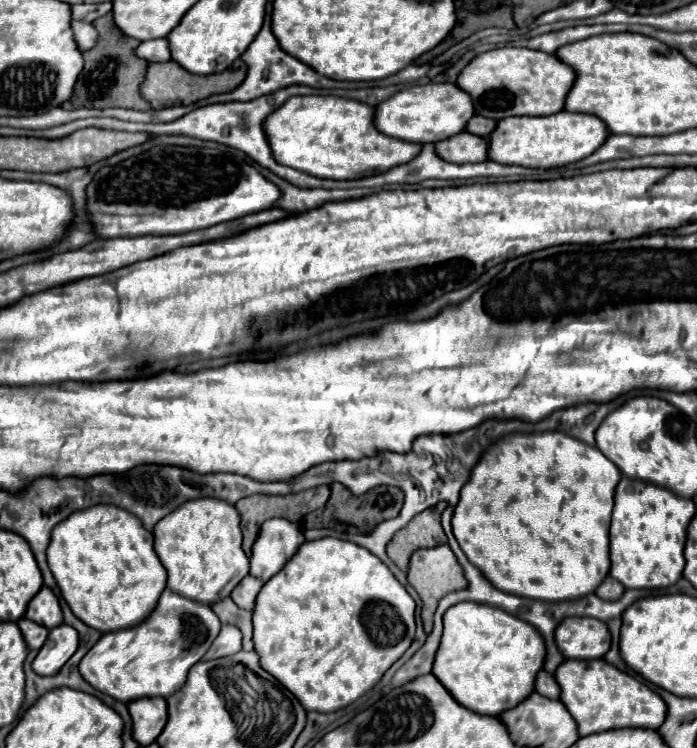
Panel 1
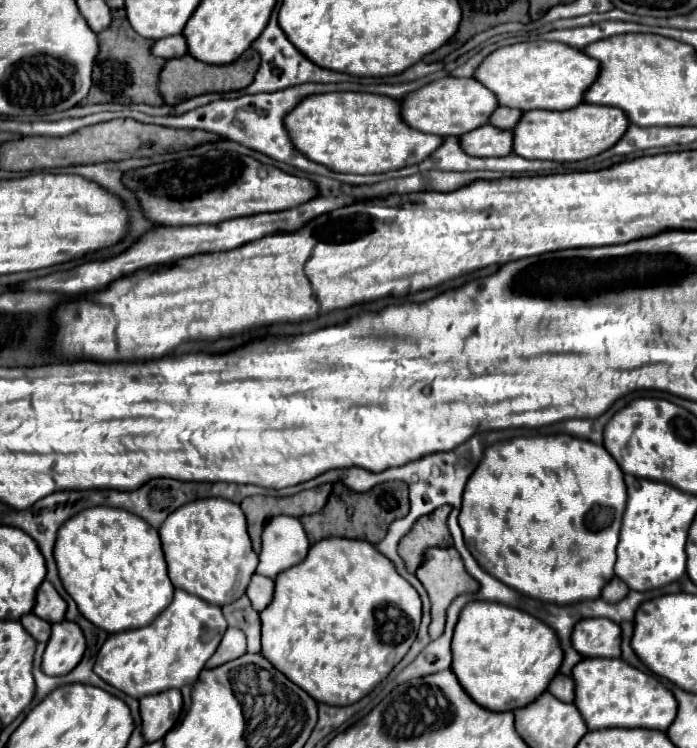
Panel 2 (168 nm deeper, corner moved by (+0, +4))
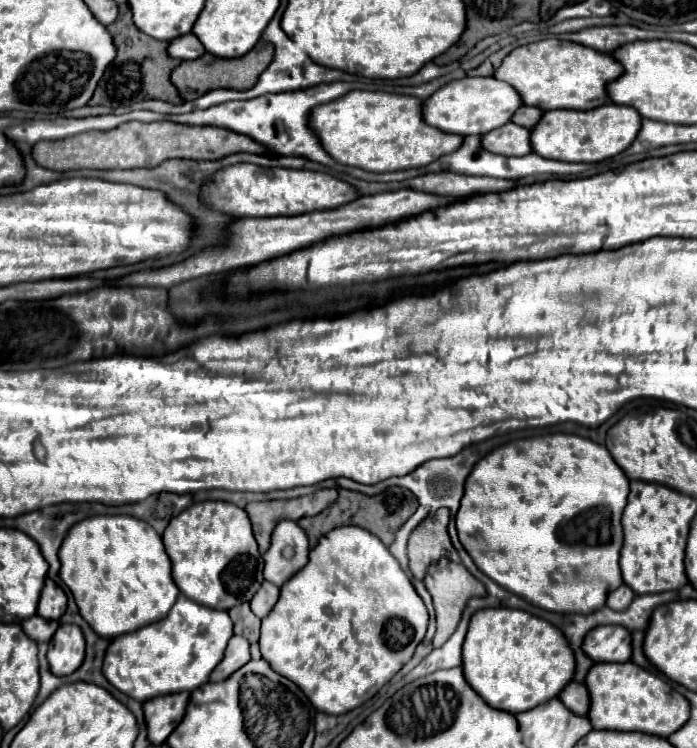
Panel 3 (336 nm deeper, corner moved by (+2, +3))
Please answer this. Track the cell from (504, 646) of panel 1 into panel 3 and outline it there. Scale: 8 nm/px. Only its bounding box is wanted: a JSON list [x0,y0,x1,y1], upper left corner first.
[462,608,576,714]

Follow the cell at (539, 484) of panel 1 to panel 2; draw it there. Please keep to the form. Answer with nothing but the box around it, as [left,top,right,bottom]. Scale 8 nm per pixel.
[458,435,626,603]

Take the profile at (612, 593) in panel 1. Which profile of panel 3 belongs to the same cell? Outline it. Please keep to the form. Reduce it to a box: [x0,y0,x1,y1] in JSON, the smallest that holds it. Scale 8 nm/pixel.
[606,584,634,610]

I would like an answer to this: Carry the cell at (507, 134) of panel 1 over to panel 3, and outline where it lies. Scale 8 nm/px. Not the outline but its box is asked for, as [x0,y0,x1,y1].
[532,104,642,162]

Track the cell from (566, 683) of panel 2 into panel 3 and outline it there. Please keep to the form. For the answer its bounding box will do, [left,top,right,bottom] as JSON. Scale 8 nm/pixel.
[558,682,590,716]

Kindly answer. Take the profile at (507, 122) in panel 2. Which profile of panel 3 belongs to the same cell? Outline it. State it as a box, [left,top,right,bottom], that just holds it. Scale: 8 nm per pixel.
[512,106,544,130]

